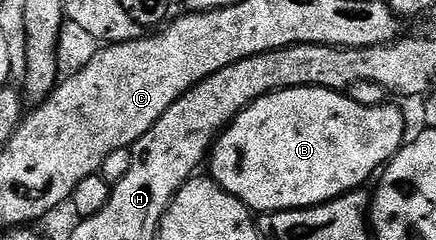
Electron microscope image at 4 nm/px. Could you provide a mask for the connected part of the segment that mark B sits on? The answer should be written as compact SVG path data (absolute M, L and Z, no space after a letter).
M284 89L268 93L237 115L218 136L207 169L217 184L235 195L235 199L243 202L254 214L282 213L288 209L322 205L362 188L373 172L376 174L388 165L406 140L405 117L392 103L363 107L336 89Z

